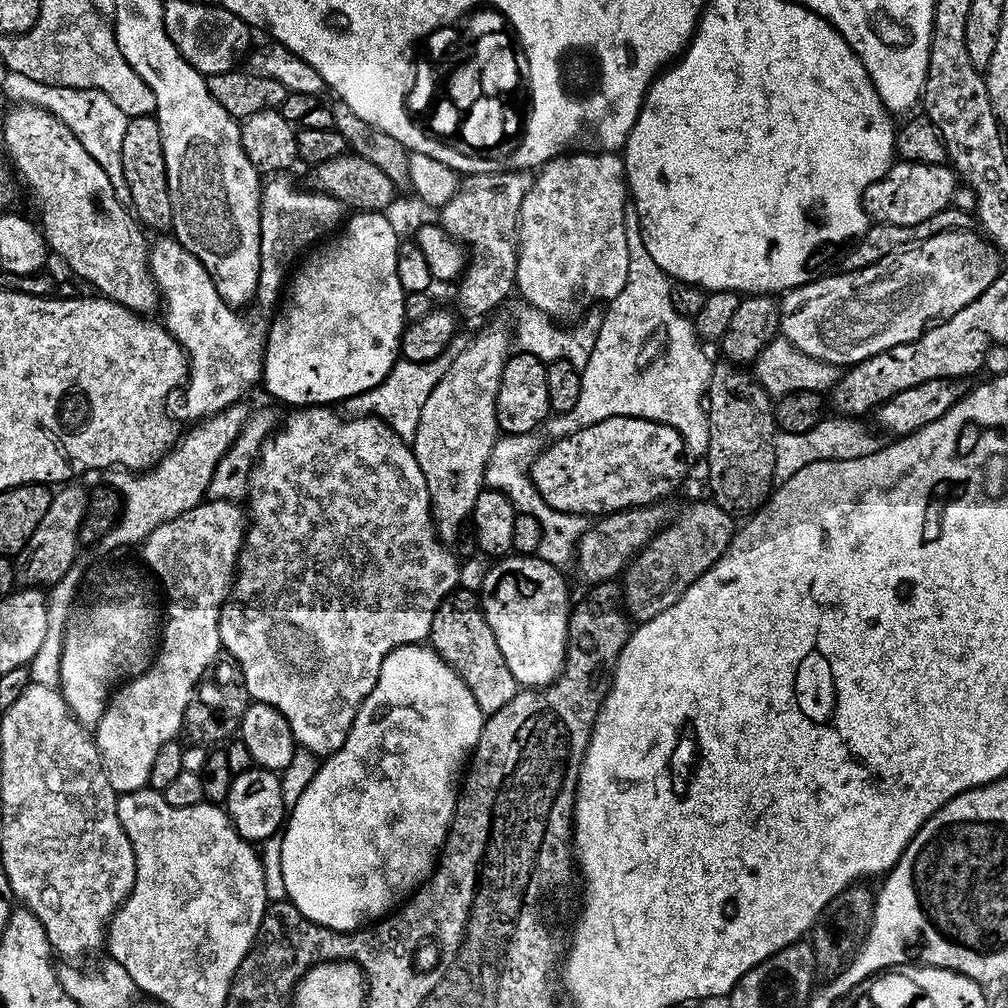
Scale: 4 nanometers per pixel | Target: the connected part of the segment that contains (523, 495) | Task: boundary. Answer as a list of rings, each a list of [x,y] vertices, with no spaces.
[[[528,432],[524,434],[504,434],[498,437],[493,444],[491,456],[485,466],[484,483],[487,487],[506,493],[517,512],[530,514],[538,519],[539,526],[544,534],[535,555],[556,567],[564,568],[568,562],[571,563],[578,541],[588,527],[588,520],[587,517],[578,515],[576,512],[558,511],[551,507],[542,498],[537,487],[534,486],[531,473],[527,468],[542,448],[542,443],[540,444],[537,436],[537,433]]]

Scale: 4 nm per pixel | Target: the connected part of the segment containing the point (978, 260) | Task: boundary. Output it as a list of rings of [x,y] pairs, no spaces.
[[[954,229],[921,239],[919,242],[916,242],[913,248],[904,248],[901,252],[885,251],[876,262],[865,268],[845,270],[846,272],[840,272],[837,276],[824,276],[821,280],[816,280],[816,278],[809,279],[807,284],[800,284],[797,288],[790,288],[779,297],[779,335],[788,339],[793,346],[804,352],[804,354],[821,360],[822,363],[830,363],[837,366],[844,366],[844,364],[846,364],[845,366],[853,366],[862,363],[863,360],[870,359],[871,356],[882,354],[890,351],[892,347],[902,346],[903,343],[910,343],[912,340],[918,339],[931,325],[952,316],[956,311],[960,311],[963,307],[974,302],[990,286],[990,282],[994,282],[994,278],[998,278],[1002,267],[1000,252],[1001,249],[996,244],[985,239],[979,231]]]

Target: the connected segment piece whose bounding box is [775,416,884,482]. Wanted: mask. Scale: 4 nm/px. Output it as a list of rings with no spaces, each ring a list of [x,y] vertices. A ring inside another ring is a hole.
[[[833,416],[822,418],[810,430],[800,432],[781,432],[775,440],[775,474],[779,481],[786,481],[803,466],[812,465],[816,461],[856,461],[869,457],[884,445],[882,439],[874,434],[866,425],[856,418]]]

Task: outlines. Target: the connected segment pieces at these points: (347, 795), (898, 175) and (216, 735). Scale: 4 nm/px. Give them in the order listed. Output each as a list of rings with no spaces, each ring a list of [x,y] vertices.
[[[404,644],[395,648],[382,662],[382,670],[378,670],[376,685],[371,694],[363,700],[354,714],[350,730],[342,746],[331,756],[323,757],[317,767],[313,780],[306,790],[302,791],[295,805],[290,808],[290,815],[282,828],[281,862],[282,877],[285,883],[287,899],[310,922],[318,922],[318,926],[326,926],[338,932],[355,932],[365,926],[387,917],[409,894],[417,891],[420,885],[431,877],[436,866],[444,839],[448,837],[448,827],[452,825],[452,815],[456,813],[456,798],[462,773],[476,751],[476,743],[484,729],[486,714],[474,702],[474,694],[470,694],[470,686],[462,682],[462,678],[440,657],[431,646]]]
[[[897,161],[881,180],[876,180],[864,192],[864,210],[871,221],[915,228],[930,216],[951,205],[958,185],[955,169],[946,164]]]
[[[221,659],[215,667],[204,673],[204,677],[192,691],[184,715],[183,735],[185,737],[188,735],[192,739],[189,741],[200,746],[216,746],[221,742],[227,742],[239,733],[242,714],[246,714],[249,703],[250,697],[246,690],[246,678],[242,674],[242,666],[238,666],[238,662],[234,659]]]

